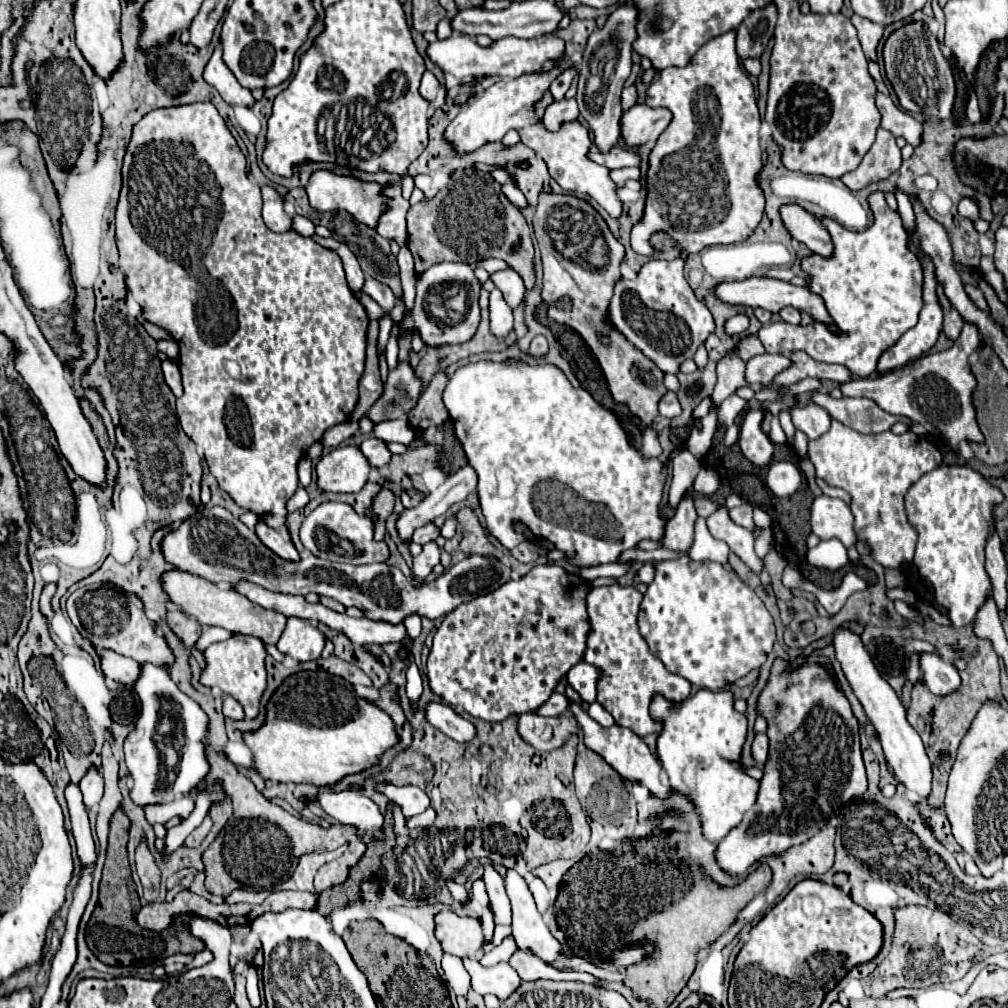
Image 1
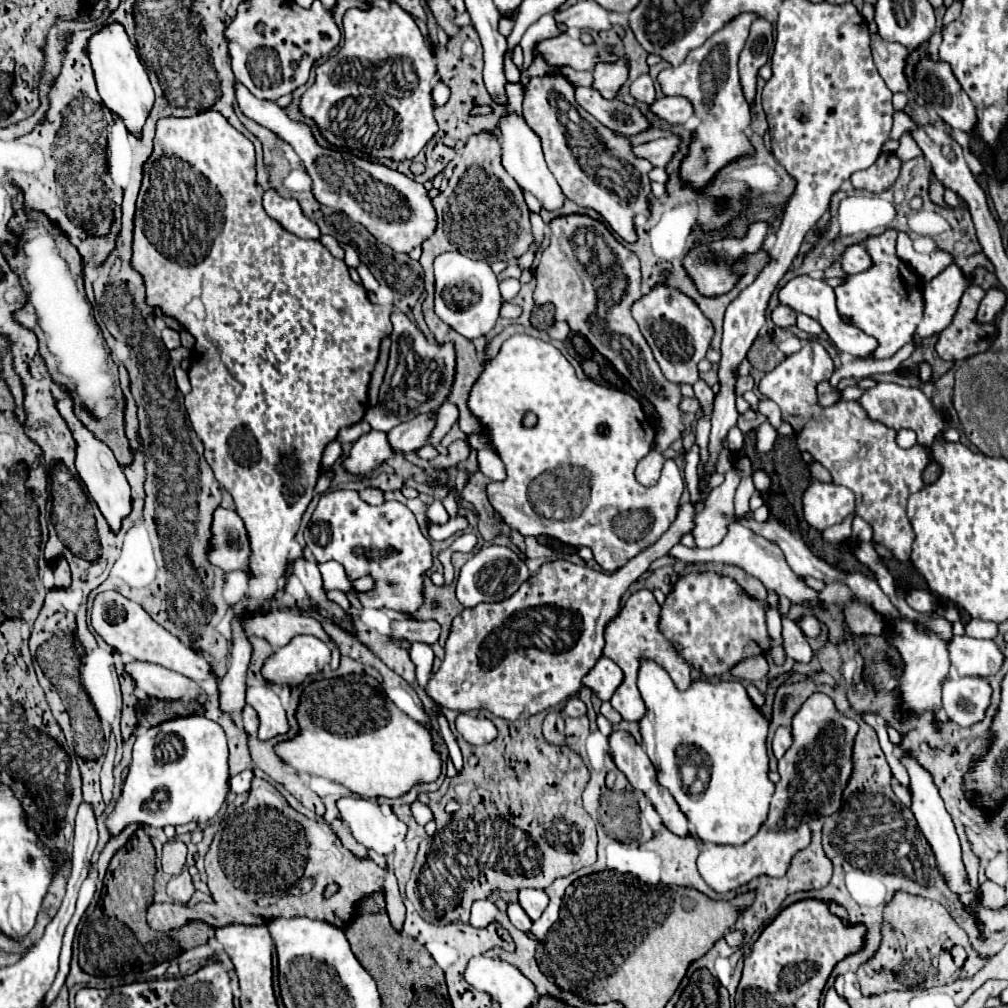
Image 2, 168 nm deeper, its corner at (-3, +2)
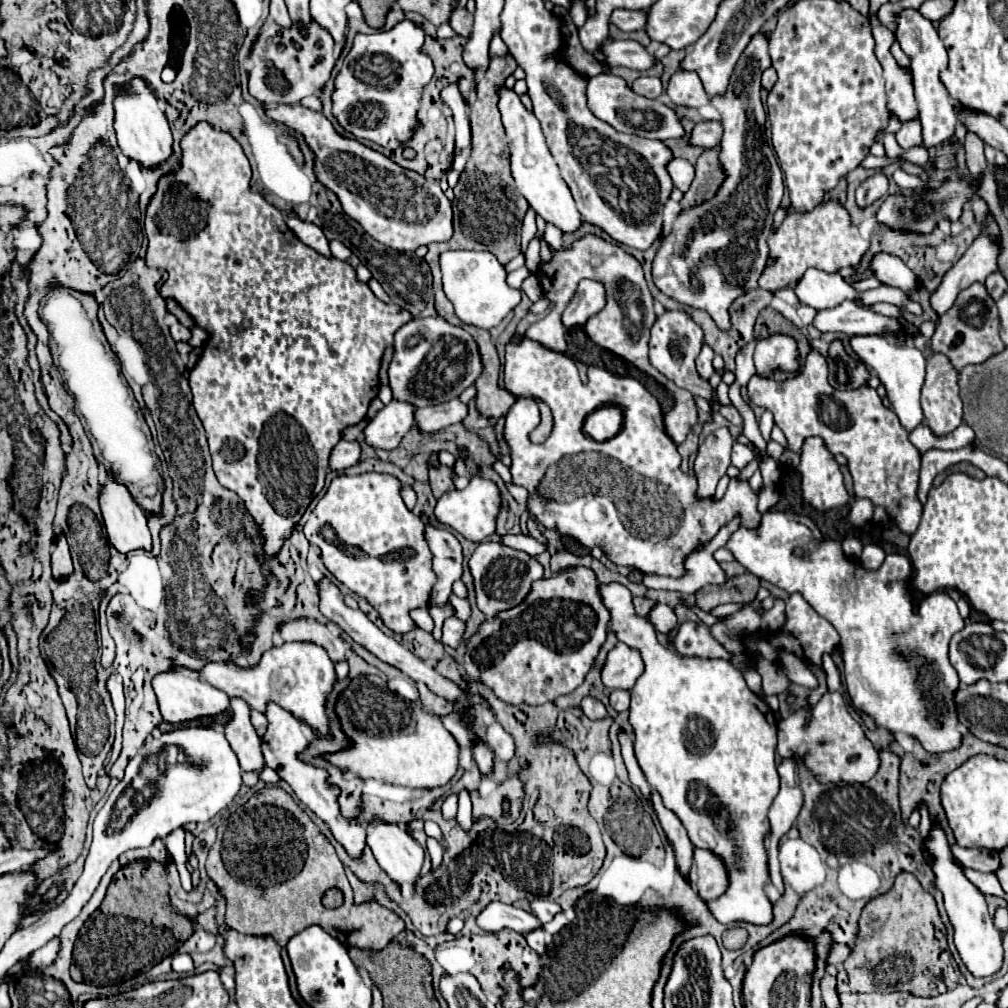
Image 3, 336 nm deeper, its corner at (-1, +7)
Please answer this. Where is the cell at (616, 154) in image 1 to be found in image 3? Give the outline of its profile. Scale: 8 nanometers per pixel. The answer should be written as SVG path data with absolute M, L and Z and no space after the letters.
M699 122L693 128L689 142L695 146L701 146L701 148L715 148L715 146L719 146L721 136L723 136L721 122Z

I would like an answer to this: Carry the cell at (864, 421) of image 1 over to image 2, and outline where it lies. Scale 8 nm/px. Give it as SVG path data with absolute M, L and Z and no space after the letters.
M877 383L875 387L867 389L861 395L859 403L867 411L871 421L879 421L891 429L903 429L903 427L913 429L917 433L917 441L925 447L929 447L937 437L937 433L943 431L943 421L935 417L933 403L929 401L929 397L925 397L925 393L919 387L903 387L897 383Z

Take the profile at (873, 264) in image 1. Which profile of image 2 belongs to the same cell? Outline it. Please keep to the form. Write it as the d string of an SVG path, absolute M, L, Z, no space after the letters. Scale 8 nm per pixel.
M885 229L879 235L871 235L861 245L867 249L871 257L871 269L863 273L847 275L845 281L835 287L837 309L839 315L847 317L851 325L859 327L863 333L877 339L879 349L875 349L875 357L871 359L889 359L893 357L905 343L913 339L915 327L923 317L923 281L915 271L903 263L895 253L895 229Z

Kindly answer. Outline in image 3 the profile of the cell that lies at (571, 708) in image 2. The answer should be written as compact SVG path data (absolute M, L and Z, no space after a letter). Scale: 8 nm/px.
M585 698L581 702L581 710L591 718L591 720L601 720L607 718L607 708L603 702L599 702L597 698Z

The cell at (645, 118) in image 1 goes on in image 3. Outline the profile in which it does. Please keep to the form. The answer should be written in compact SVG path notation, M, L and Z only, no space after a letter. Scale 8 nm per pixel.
M677 70L671 76L667 94L673 100L673 104L687 106L687 108L699 108L699 106L703 106L703 104L709 102L709 96L703 90L703 84L701 84L697 72Z

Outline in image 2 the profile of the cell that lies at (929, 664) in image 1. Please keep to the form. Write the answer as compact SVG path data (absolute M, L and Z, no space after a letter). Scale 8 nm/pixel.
M963 677L963 685L943 685L943 709L947 717L963 727L983 719L991 687L981 677Z

